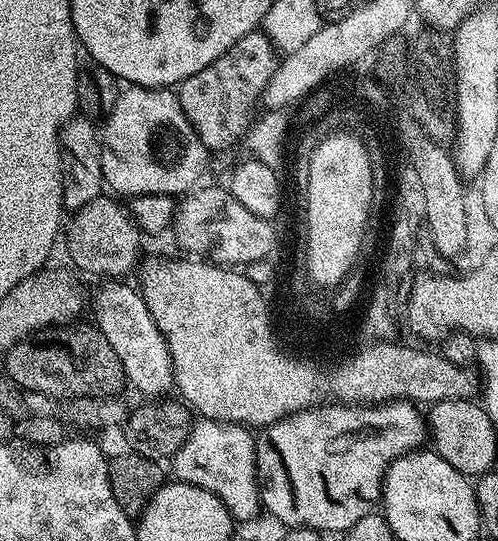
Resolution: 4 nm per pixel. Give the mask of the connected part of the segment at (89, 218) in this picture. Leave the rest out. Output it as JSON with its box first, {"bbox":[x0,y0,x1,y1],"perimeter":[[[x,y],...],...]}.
{"bbox":[64,195,144,279],"perimeter":[[[110,195],[97,197],[75,210],[71,217],[64,229],[64,241],[66,237],[66,251],[75,265],[75,270],[100,275],[102,279],[122,279],[126,277],[125,273],[135,272],[143,256],[144,234],[130,217],[129,208],[121,200]]]}

